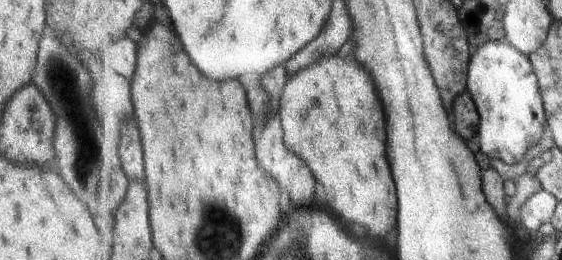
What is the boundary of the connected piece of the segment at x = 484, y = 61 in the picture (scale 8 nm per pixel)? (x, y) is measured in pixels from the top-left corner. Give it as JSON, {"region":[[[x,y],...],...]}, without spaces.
{"region":[[[490,40],[473,52],[469,69],[469,91],[482,113],[482,149],[488,155],[498,155],[496,143],[504,143],[502,135],[530,135],[530,141],[540,141],[546,131],[545,100],[540,79],[530,56],[505,40]]]}

